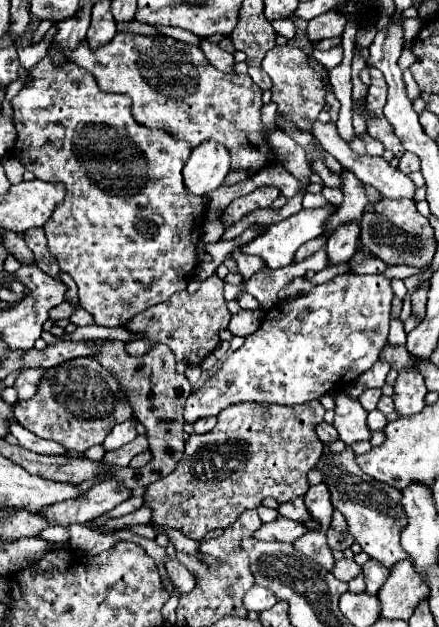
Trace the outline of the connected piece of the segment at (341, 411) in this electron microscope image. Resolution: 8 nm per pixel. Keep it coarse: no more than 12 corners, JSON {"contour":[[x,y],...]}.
{"contour":[[337,393],[333,427],[345,445],[369,439],[367,411]]}

